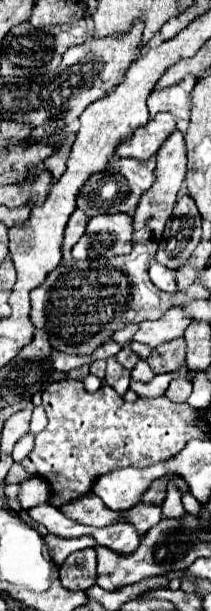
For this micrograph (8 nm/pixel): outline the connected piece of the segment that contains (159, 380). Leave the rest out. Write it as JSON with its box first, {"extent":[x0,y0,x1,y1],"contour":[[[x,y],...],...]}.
{"extent":[131,373,173,397],"contour":[[[165,373],[165,375],[155,375],[149,383],[131,381],[131,389],[133,389],[139,397],[157,397],[157,395],[163,395],[163,393],[167,391],[171,379],[173,379],[173,375]]]}

